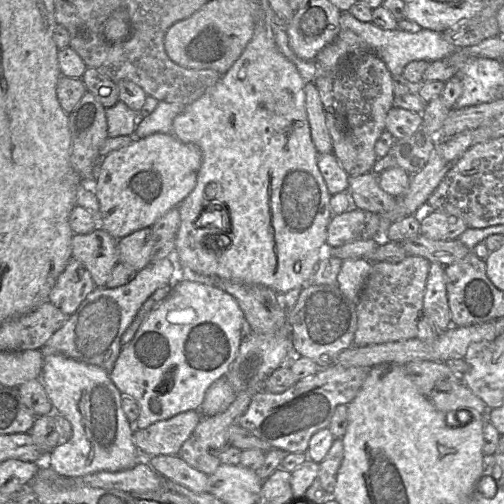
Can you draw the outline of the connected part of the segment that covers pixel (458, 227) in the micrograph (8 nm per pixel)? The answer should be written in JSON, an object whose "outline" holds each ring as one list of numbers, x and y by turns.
{"outline":[[432,211,421,219,419,234,432,240,454,240,467,228,465,222,456,216]]}

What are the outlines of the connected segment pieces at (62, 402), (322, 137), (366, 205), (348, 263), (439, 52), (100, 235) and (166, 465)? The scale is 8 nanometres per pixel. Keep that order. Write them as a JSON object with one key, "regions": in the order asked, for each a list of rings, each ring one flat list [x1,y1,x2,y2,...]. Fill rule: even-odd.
{"regions":[[[49,354,43,357,41,380,55,413,64,416,72,426,70,439,62,441,46,456,45,463,59,476,78,478,100,471,127,470,143,459,134,443,134,424,128,421,122,409,123,395,111,380,108,371,97,365,82,363,62,354]],[[305,82,305,108,312,142,319,154,331,153,332,142,319,92,313,82]],[[371,172,350,176,347,193,354,206,366,213,390,211,397,202,396,197,380,188,377,176]],[[363,259,342,260,341,269,337,275,337,286,351,302,358,302,372,264,370,260]],[[349,12,341,13,340,26,360,36,367,46,385,63,392,75,401,75,404,67,409,62,416,60,432,62,446,58,459,50,459,48,444,40,442,34,439,32,424,28,421,28,419,31,404,31,398,28,385,30,377,27,372,22,362,22]],[[95,228,88,234,74,234,72,238,72,257,82,262,91,274,96,287,105,287,110,273,119,262,117,239,102,228]],[[159,455,145,459,168,481,173,481,194,492,208,492,208,476,189,466,178,455]]]}

